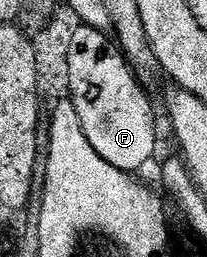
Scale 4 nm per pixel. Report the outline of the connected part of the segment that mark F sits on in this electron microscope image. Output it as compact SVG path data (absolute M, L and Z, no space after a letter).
M82 26L72 35L69 96L79 114L83 134L87 134L87 142L95 146L99 158L111 162L111 166L130 174L140 173L140 168L152 161L159 129L153 121L153 104L149 101L150 93L138 84L136 76L129 68L129 63L121 54L121 49L106 33Z

